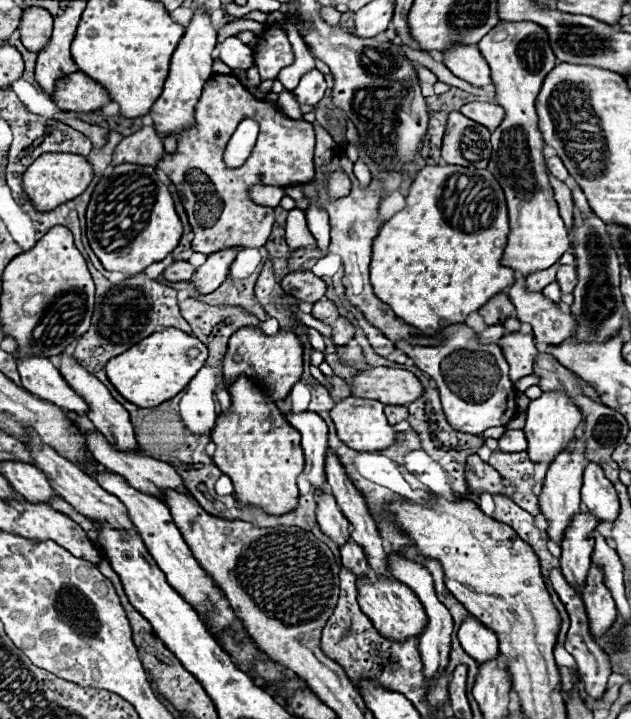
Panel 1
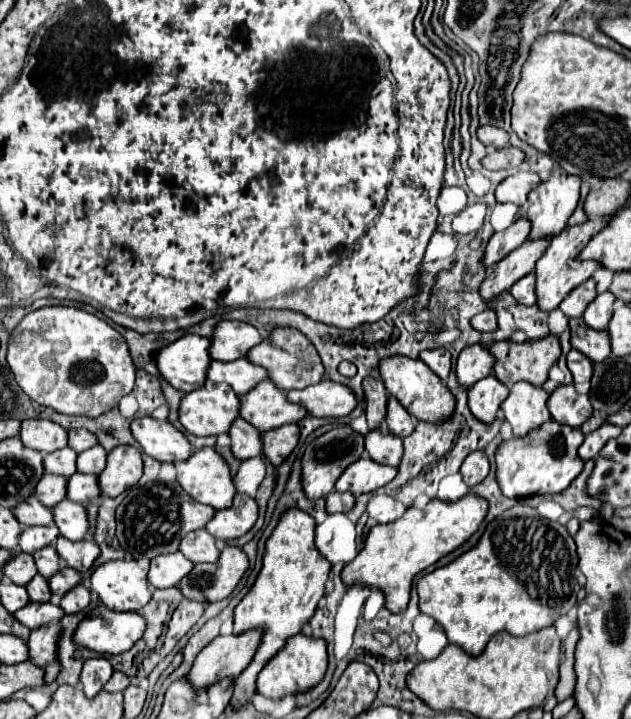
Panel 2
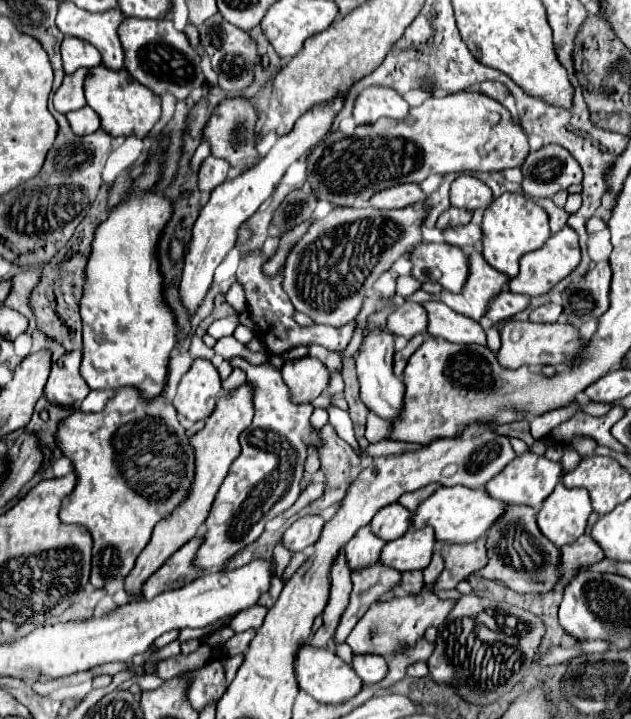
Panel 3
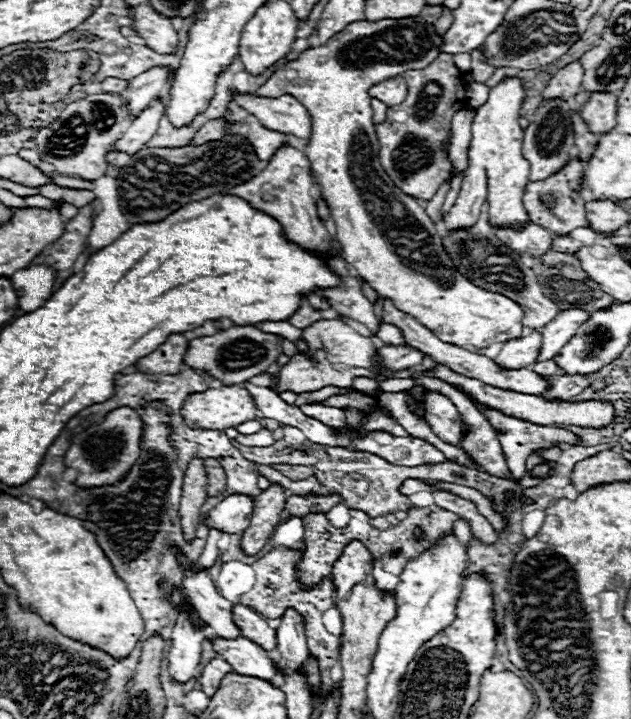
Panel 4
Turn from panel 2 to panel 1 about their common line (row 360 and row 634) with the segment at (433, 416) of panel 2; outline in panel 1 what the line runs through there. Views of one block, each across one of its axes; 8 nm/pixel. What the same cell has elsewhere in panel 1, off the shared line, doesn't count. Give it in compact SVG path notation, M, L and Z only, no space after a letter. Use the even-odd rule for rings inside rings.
M358 578L356 580L358 586L358 600L360 600L360 608L362 612L374 622L374 626L378 628L378 632L384 638L390 638L394 642L404 642L406 638L420 638L422 630L426 630L428 624L428 616L424 612L424 606L420 604L418 596L402 582L394 580L394 578L378 578L376 582L372 582L370 578Z

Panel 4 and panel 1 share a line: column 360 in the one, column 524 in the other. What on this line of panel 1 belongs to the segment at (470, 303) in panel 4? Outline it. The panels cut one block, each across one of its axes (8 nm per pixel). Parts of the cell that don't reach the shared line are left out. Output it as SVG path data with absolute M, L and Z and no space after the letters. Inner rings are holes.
M502 22L478 42L478 50L490 64L496 104L506 110L502 124L492 132L492 156L488 162L488 170L504 188L510 216L510 236L502 264L522 276L530 276L550 268L570 248L568 230L558 214L554 192L544 172L544 140L538 132L538 116L534 110L542 82L556 66L556 56L546 30L534 22ZM494 34L504 34L504 40L494 40Z

